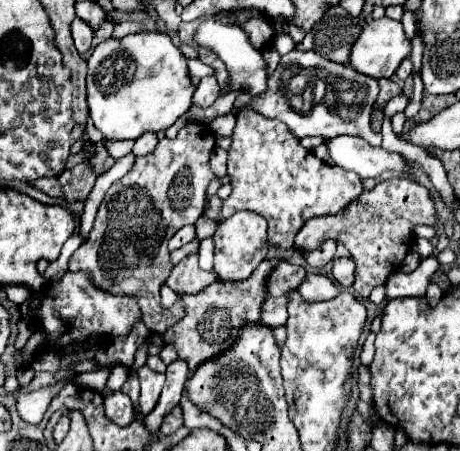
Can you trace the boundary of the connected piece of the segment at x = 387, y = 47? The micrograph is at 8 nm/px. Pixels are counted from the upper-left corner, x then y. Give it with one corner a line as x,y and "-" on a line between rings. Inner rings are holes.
382,17
382,19
374,19
374,21
364,25
364,31
360,33
360,37
356,39
356,43
352,47
350,65
356,71
360,71
360,73
364,73
368,77
374,77
374,79
392,77
396,73
398,65
410,55
410,51
412,51
412,45
410,45
410,39
404,33
402,21

